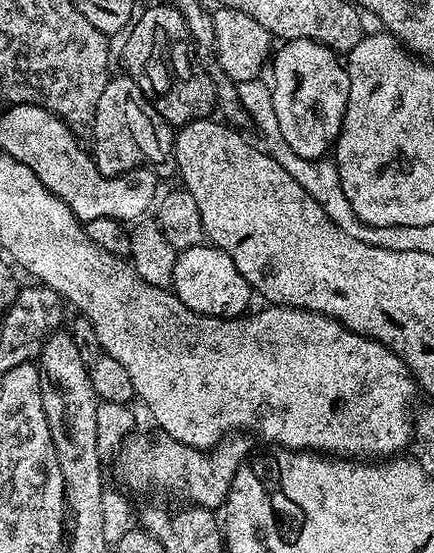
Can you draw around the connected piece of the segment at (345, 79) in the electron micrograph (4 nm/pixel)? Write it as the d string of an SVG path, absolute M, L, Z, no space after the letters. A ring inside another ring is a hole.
M285 40L271 57L270 72L271 68L270 87L274 98L274 114L278 114L274 128L275 131L280 131L279 139L290 142L290 150L307 160L327 157L340 133L342 118L346 114L346 102L350 98L350 78L341 57L331 48L313 40Z

